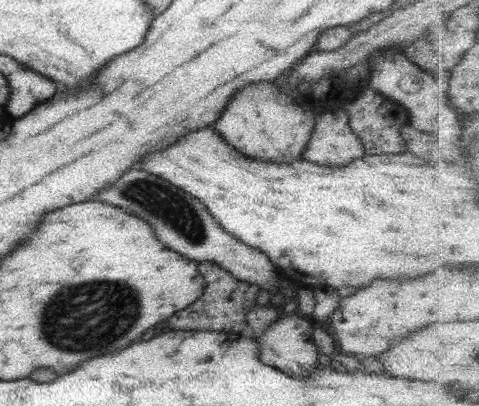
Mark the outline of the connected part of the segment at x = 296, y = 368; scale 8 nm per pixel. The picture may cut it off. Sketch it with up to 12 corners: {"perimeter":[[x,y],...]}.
{"perimeter":[[278,317],[261,335],[259,361],[292,379],[318,367],[314,324]]}

